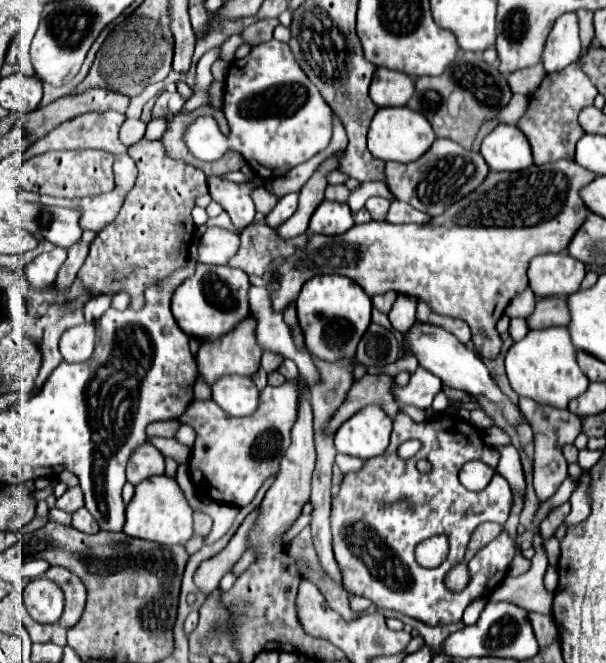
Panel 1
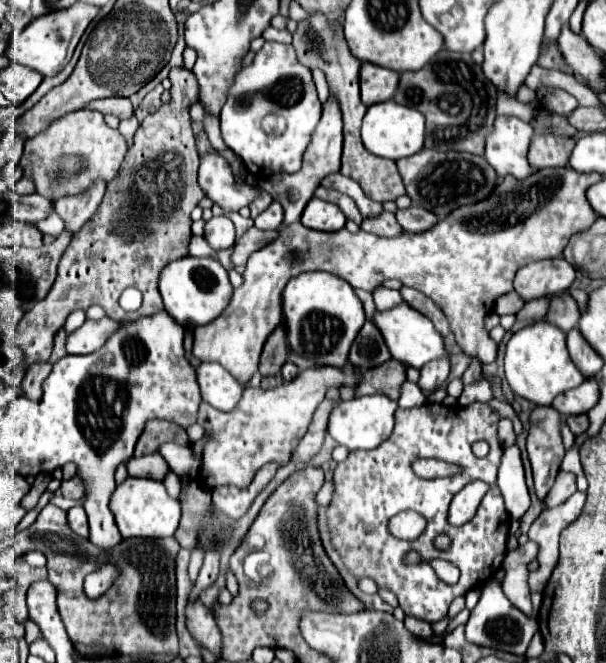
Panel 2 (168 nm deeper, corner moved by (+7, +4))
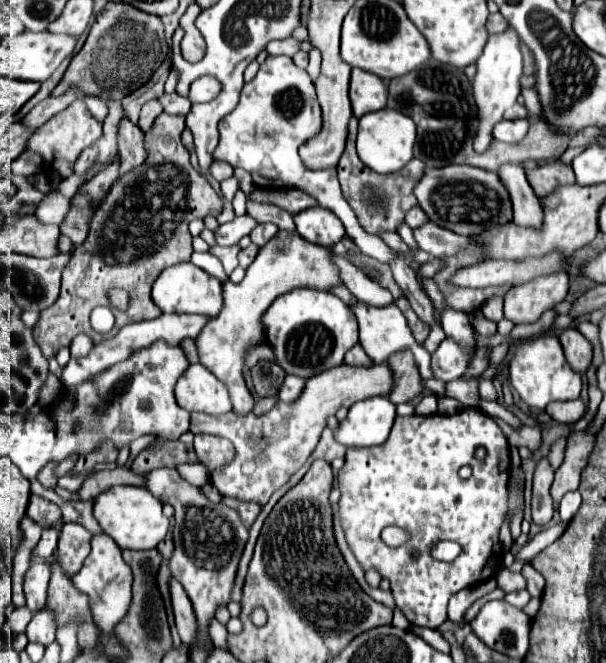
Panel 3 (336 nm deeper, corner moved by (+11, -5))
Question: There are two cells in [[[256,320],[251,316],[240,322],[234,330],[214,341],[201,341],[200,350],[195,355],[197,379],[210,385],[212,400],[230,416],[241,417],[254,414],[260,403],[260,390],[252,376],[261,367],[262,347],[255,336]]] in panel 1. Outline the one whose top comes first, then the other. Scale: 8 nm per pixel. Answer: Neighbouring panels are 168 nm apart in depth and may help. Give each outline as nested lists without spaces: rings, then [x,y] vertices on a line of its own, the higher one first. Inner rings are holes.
[[[251,316],[240,322],[234,330],[214,341],[201,341],[200,350],[195,355],[197,362],[197,379],[202,379],[205,384],[212,387],[217,380],[226,375],[239,374],[253,376],[261,367],[262,347],[258,345],[255,336],[256,320]]]
[[[226,375],[211,387],[212,400],[230,416],[254,414],[260,403],[260,390],[251,376]]]

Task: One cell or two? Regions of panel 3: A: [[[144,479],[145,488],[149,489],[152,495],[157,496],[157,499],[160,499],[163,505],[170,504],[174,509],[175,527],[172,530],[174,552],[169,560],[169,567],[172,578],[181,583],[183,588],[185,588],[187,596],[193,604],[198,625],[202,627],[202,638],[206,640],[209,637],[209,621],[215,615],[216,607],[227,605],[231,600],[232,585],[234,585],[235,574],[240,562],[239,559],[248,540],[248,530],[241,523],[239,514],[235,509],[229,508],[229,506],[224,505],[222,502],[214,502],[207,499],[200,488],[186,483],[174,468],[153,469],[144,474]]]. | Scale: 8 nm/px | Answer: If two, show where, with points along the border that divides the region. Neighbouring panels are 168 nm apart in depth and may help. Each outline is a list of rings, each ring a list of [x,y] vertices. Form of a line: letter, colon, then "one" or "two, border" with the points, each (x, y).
A: one

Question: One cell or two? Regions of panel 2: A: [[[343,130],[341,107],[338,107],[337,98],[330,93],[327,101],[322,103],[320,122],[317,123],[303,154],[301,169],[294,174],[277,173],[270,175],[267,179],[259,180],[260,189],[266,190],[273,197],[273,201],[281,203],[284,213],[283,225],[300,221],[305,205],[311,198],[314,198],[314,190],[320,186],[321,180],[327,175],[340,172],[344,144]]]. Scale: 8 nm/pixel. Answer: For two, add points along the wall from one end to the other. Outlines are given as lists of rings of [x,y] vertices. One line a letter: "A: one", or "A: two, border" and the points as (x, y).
A: one

